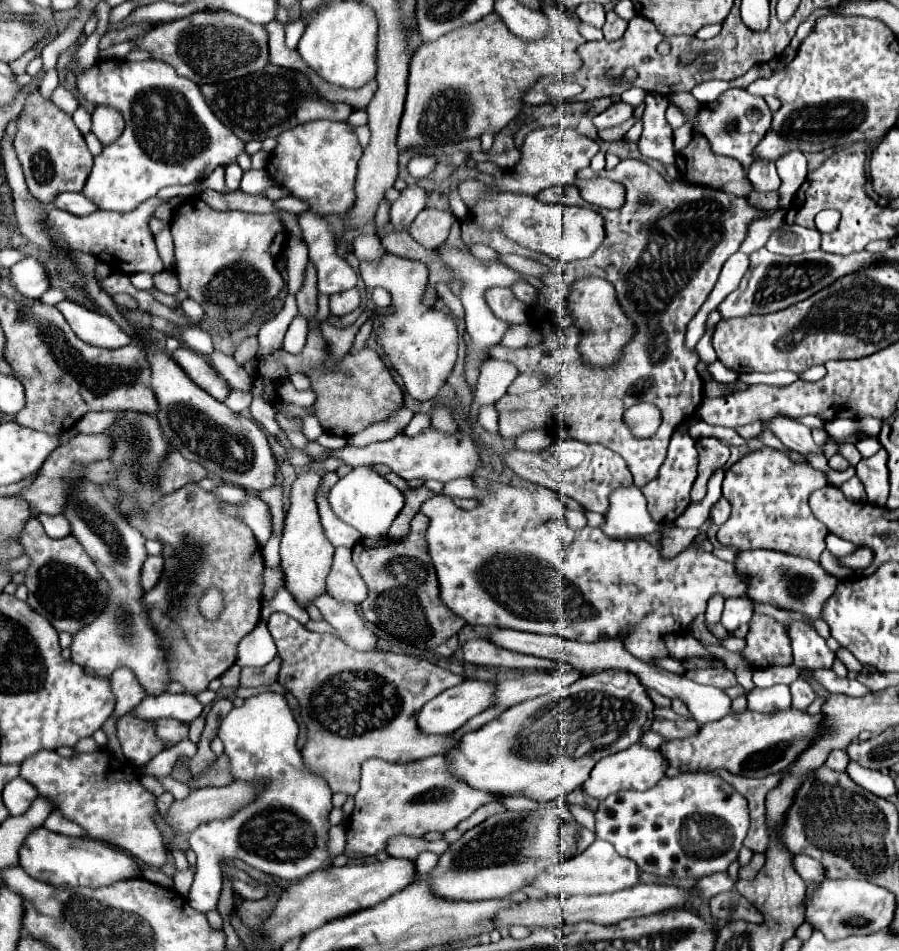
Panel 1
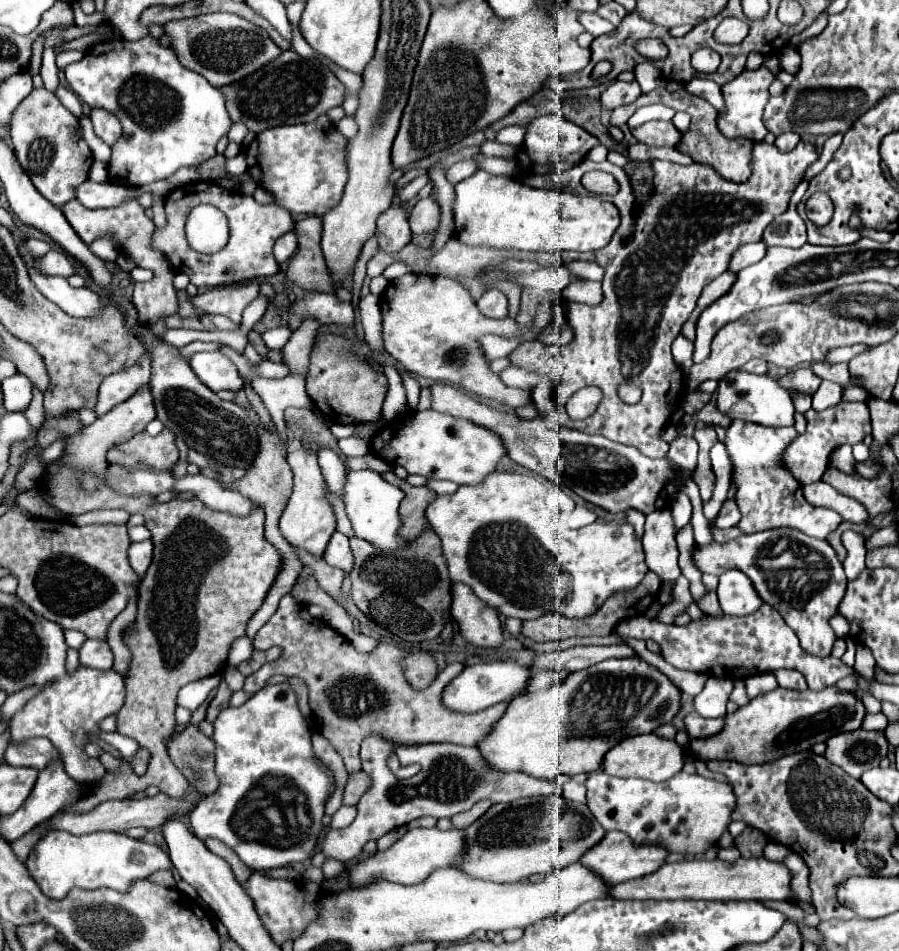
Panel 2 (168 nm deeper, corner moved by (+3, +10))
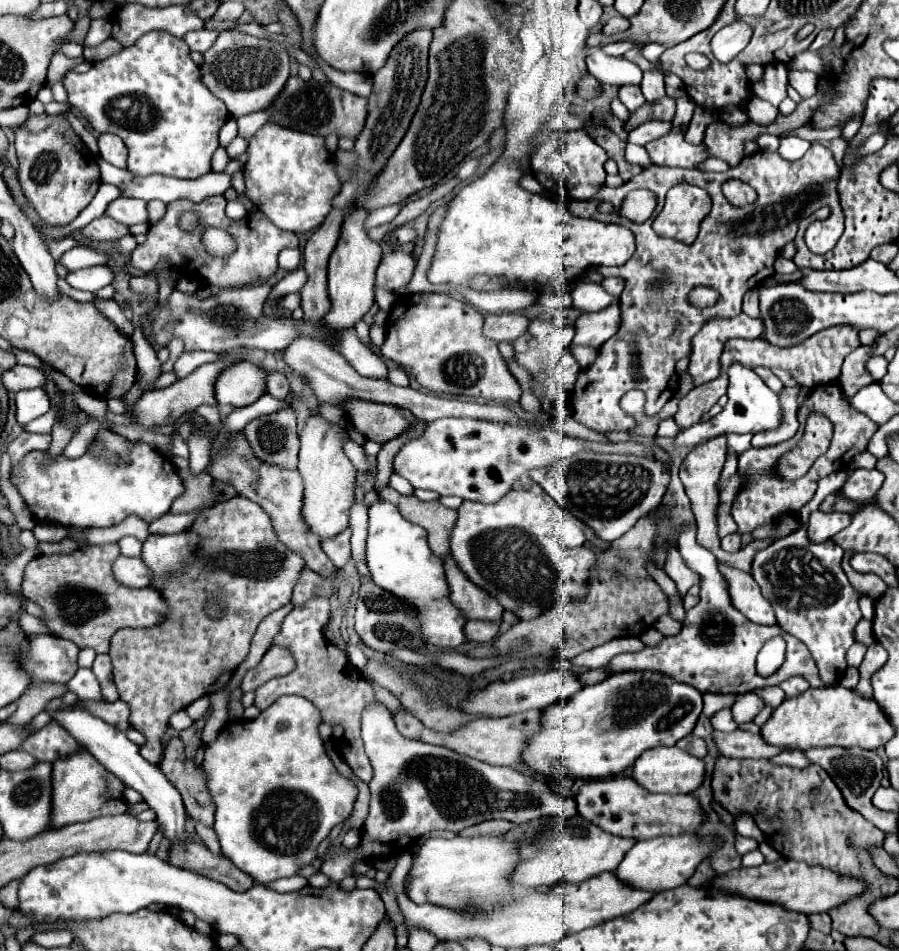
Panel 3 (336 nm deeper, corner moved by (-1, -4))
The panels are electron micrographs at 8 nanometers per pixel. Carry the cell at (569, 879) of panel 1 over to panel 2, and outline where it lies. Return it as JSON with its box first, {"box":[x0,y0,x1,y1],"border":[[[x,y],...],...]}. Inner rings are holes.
{"box":[580,831,668,885],"border":[[[608,831],[606,837],[596,847],[592,847],[590,851],[586,851],[582,855],[580,863],[590,867],[592,871],[596,871],[600,877],[604,877],[604,881],[608,885],[616,885],[620,881],[630,881],[630,879],[654,873],[656,869],[660,869],[660,865],[666,863],[666,857],[668,857],[668,851],[662,845],[656,845],[656,843],[634,843],[622,831]]]}

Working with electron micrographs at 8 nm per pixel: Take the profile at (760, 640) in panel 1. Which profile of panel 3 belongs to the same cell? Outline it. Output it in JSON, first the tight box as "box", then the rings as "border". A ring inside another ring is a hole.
{"box":[604,525,828,695],"border":[[[692,525],[692,527],[686,527],[678,539],[678,549],[684,555],[684,561],[688,563],[688,567],[696,569],[698,575],[702,577],[700,603],[686,613],[684,629],[680,631],[680,635],[664,637],[664,641],[658,647],[644,649],[640,653],[620,653],[620,655],[612,657],[608,661],[608,665],[604,665],[604,669],[610,675],[620,673],[620,671],[664,673],[664,675],[670,675],[678,683],[696,687],[702,693],[732,691],[730,695],[742,695],[742,693],[764,689],[770,685],[780,685],[782,681],[786,681],[794,675],[804,677],[810,683],[810,687],[828,687],[818,677],[816,663],[808,655],[808,649],[804,647],[804,643],[800,643],[798,639],[792,639],[792,635],[784,635],[784,631],[780,631],[778,625],[764,627],[764,625],[756,625],[756,623],[744,619],[744,615],[740,615],[732,607],[732,603],[728,603],[728,591],[724,591],[724,579],[718,571],[718,561],[708,549],[698,545],[696,533],[698,533],[698,527]],[[774,635],[782,635],[788,643],[786,645],[786,663],[780,665],[780,669],[776,673],[772,673],[770,677],[760,677],[756,673],[756,655],[764,647],[764,643],[768,639],[772,639]]]}

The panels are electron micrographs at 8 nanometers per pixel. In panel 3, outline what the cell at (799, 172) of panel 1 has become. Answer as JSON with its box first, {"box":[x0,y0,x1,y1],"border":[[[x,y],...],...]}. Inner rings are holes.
{"box":[778,135,812,161],"border":[[[790,135],[790,137],[780,137],[780,149],[778,149],[778,153],[780,153],[786,161],[796,161],[796,159],[800,159],[800,157],[808,151],[810,145],[812,145],[812,143],[804,141],[804,139],[800,139],[800,137],[794,137],[794,135]]]}

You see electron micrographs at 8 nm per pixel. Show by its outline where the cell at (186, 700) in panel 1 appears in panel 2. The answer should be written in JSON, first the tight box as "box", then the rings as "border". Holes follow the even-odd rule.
{"box":[178,675,220,711],"border":[[[212,675],[212,677],[206,677],[206,679],[200,679],[200,681],[194,681],[194,683],[188,683],[180,689],[178,693],[178,705],[180,707],[186,707],[190,711],[196,711],[208,697],[208,693],[218,687],[220,683],[220,675]]]}

